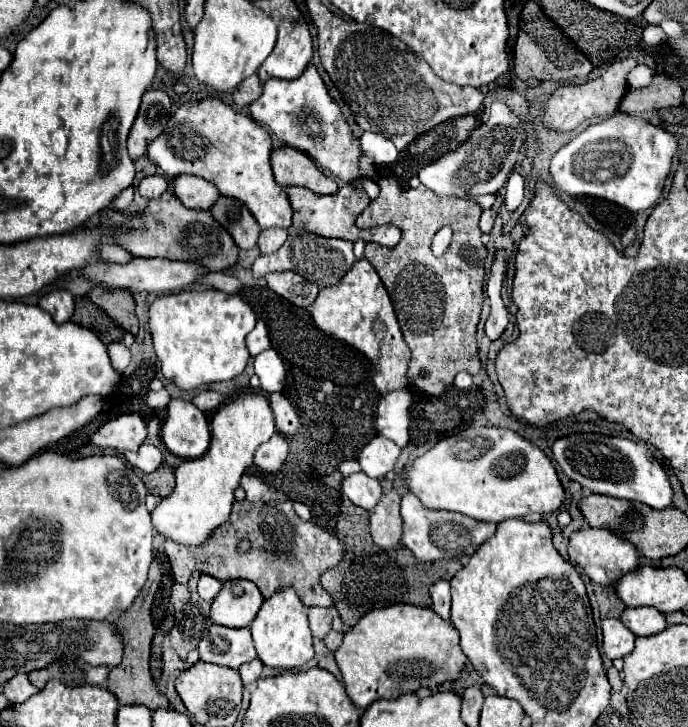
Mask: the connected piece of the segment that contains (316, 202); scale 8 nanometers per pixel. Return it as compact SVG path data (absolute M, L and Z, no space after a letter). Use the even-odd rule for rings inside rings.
M344 185L342 189L338 189L332 195L318 195L304 187L288 187L286 193L288 193L290 205L294 209L292 225L296 229L304 229L308 233L322 235L322 237L340 237L340 239L348 239L348 241L364 239L364 241L374 241L374 243L386 245L386 247L394 247L400 241L400 229L394 225L380 225L374 229L356 227L356 217L368 207L370 199L366 193L356 193L350 185Z

